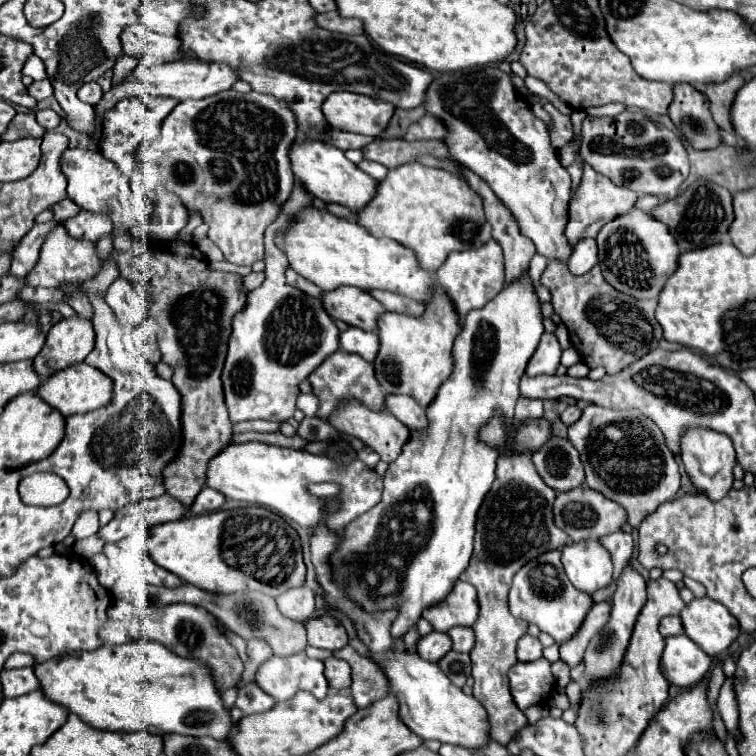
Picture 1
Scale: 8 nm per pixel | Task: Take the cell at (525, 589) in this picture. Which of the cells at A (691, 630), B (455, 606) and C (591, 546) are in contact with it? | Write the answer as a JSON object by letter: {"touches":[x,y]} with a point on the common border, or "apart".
{"A":"apart","B":"apart","C":{"touches":[569,579]}}

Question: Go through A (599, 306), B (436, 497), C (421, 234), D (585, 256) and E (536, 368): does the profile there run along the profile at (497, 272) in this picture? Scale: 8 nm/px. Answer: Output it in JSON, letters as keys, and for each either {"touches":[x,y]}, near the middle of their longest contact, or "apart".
{"A":"apart","B":{"touches":[484,304]},"C":{"touches":[461,251]},"D":"apart","E":"apart"}

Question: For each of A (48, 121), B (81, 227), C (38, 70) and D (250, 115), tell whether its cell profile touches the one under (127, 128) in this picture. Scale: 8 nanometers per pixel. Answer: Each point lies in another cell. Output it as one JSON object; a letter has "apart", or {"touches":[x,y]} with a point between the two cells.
{"A":"apart","B":"apart","C":"apart","D":{"touches":[172,108]}}

